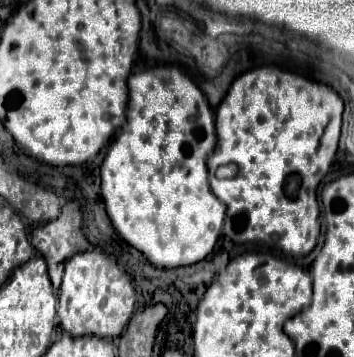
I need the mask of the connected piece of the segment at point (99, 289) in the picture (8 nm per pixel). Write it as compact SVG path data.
M98 249L72 255L64 269L64 279L58 297L60 327L70 335L100 335L106 339L118 337L128 325L136 305L136 291L130 277L118 263Z

